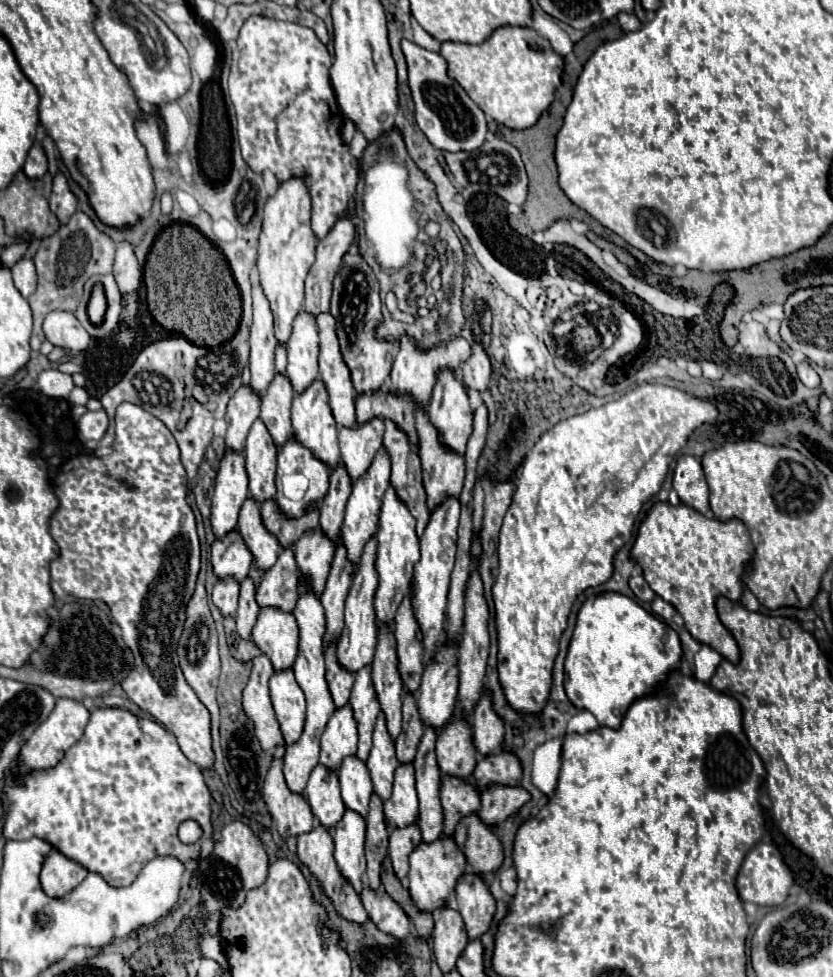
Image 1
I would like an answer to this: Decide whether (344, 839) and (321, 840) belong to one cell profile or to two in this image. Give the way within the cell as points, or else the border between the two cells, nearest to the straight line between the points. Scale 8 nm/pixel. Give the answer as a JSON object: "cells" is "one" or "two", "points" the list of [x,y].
{"cells":"two","points":[[332,831],[334,857],[341,869],[341,874],[360,893]]}

